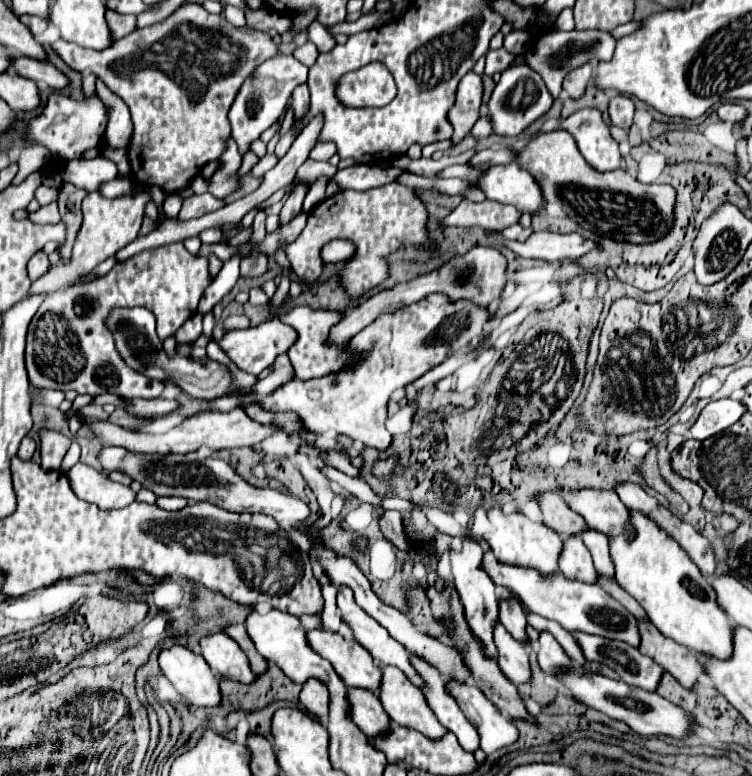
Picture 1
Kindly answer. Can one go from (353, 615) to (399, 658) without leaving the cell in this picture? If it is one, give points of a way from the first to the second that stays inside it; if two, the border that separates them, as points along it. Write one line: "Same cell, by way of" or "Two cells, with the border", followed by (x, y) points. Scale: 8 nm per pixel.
Same cell, by way of (377, 634)

